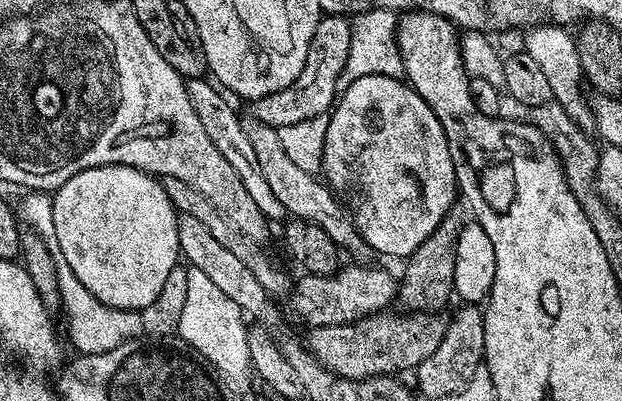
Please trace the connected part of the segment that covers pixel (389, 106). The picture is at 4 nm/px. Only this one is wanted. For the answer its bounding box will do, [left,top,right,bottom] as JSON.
[320,74,458,256]

